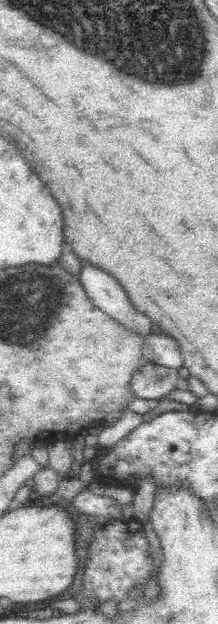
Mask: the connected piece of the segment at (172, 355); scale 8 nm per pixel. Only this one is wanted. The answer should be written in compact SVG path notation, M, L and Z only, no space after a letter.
M164 334L150 335L144 339L143 354L150 362L176 370L184 366L184 358L174 339Z

